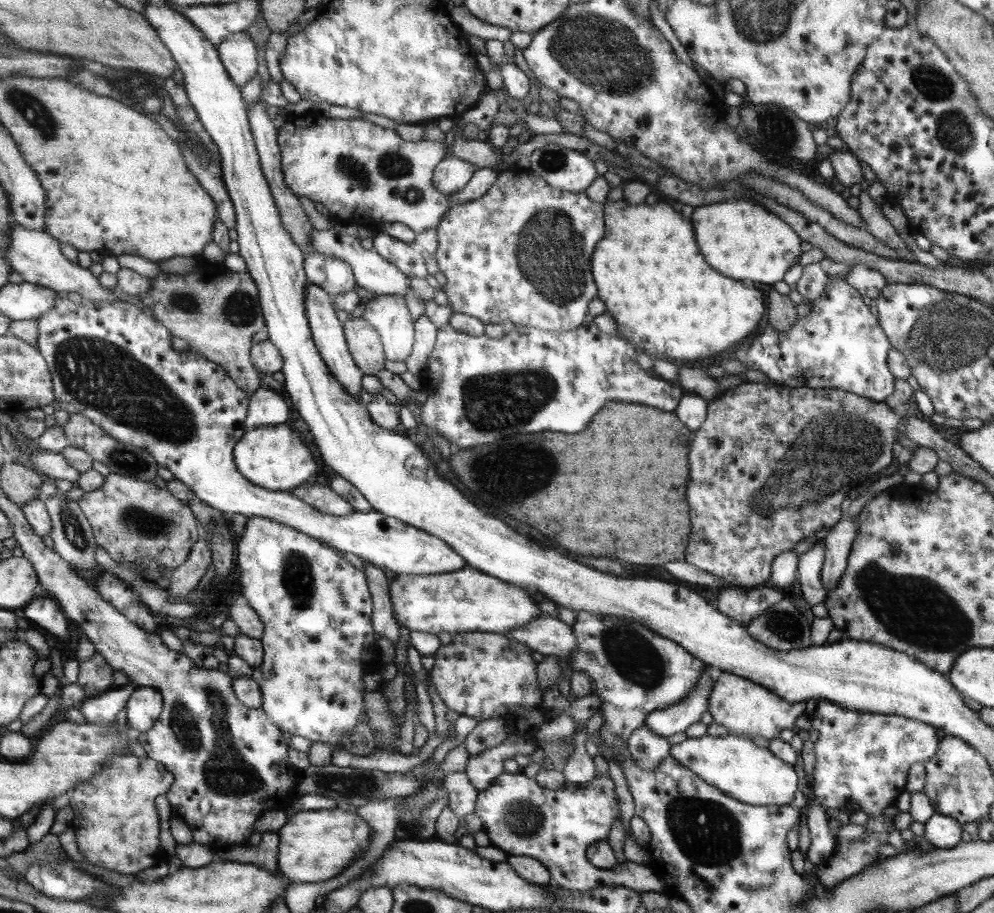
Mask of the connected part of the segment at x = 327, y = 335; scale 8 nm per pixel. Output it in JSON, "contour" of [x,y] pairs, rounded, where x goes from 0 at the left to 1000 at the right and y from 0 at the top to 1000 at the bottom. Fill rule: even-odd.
{"contour":[[[311,309],[307,317],[306,337],[310,347],[310,356],[313,358],[314,373],[321,384],[322,391],[326,393],[330,405],[336,411],[338,417],[346,424],[350,432],[359,437],[361,429],[363,429],[362,402],[358,400],[350,383],[349,371],[346,369],[346,358],[343,358],[341,349],[337,347],[332,323],[317,310]]]}

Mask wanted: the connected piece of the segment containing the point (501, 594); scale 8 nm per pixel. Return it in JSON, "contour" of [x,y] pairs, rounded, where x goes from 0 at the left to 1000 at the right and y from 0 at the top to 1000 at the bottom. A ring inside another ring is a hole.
{"contour":[[[472,620],[458,628],[437,630],[399,629],[391,639],[390,652],[396,685],[409,690],[422,690],[434,694],[442,692],[460,693],[484,692],[504,693],[530,685],[544,670],[538,658],[526,643],[504,637],[495,630],[486,629]]]}

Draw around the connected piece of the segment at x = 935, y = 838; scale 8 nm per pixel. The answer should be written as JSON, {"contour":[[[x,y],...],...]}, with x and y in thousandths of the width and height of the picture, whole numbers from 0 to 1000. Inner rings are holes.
{"contour":[[[940,889],[930,903],[929,917],[940,929],[958,930],[966,924],[966,904],[962,897]]]}

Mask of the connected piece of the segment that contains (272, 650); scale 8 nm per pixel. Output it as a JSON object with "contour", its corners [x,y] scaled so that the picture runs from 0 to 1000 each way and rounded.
{"contour":[[[248,566],[236,600],[236,620],[241,624],[241,651],[265,682],[265,692],[260,699],[265,723],[253,736],[253,744],[262,751],[263,779],[279,797],[287,801],[288,806],[303,806],[334,819],[341,817],[359,791],[368,786],[365,740],[382,735],[381,728],[373,729],[377,719],[374,653],[369,648],[365,627],[349,618],[345,610],[339,609],[339,604],[321,591],[277,568],[263,566]]]}

